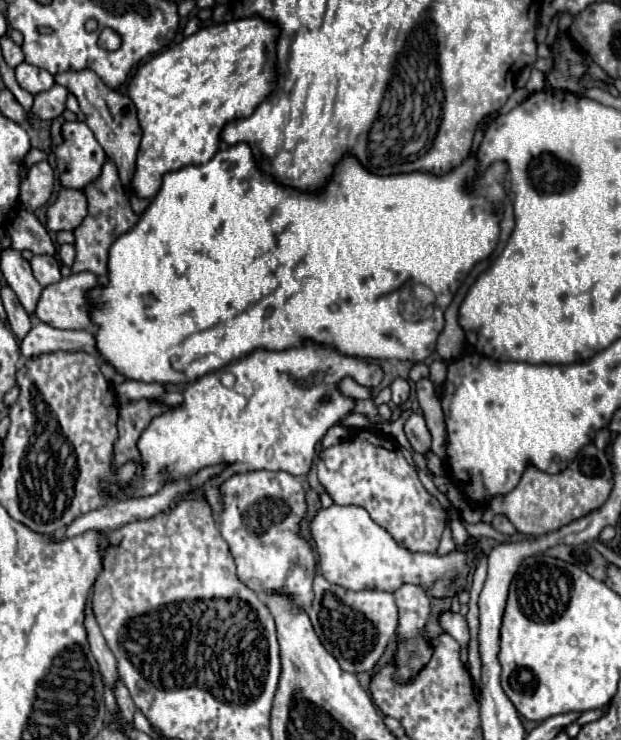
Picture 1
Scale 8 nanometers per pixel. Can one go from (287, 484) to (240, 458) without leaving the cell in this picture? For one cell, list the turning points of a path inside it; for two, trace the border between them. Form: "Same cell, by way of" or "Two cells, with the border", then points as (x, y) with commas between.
Two cells, with the border (217, 517), (221, 514), (223, 508), (221, 485), (233, 475), (256, 470), (286, 471), (302, 480)

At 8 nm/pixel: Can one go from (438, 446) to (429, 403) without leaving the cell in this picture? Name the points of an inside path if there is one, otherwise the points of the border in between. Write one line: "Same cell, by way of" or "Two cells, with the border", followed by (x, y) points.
Same cell, by way of (436, 425)

